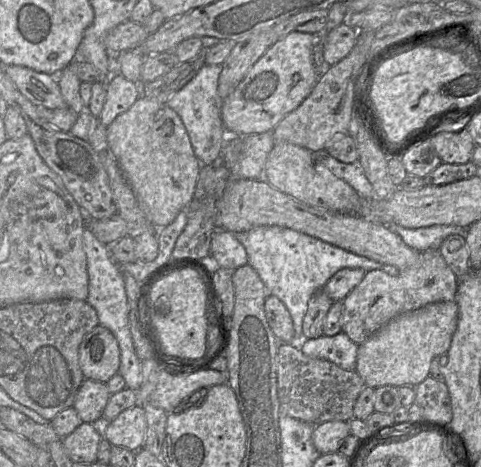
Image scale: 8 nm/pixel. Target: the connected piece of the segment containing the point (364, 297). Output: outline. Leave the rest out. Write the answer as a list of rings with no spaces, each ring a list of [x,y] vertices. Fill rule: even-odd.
[[[439,249],[420,252],[415,265],[394,276],[378,269],[366,271],[362,281],[342,300],[341,330],[352,342],[360,345],[400,314],[431,303],[454,301],[457,285],[458,278]]]

